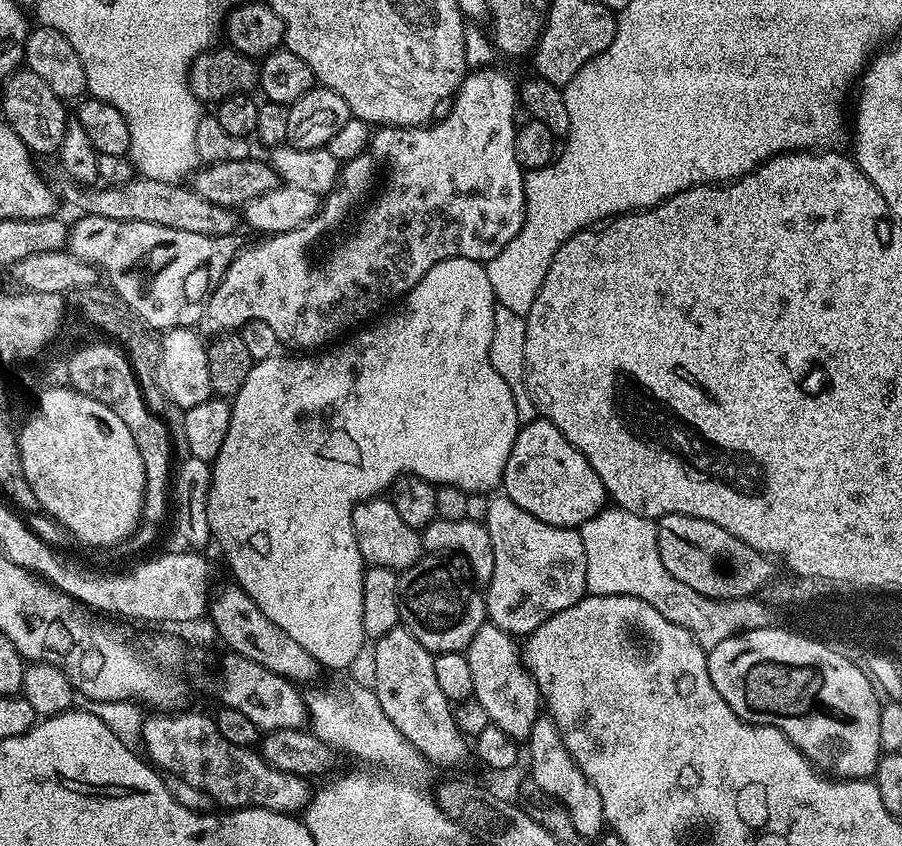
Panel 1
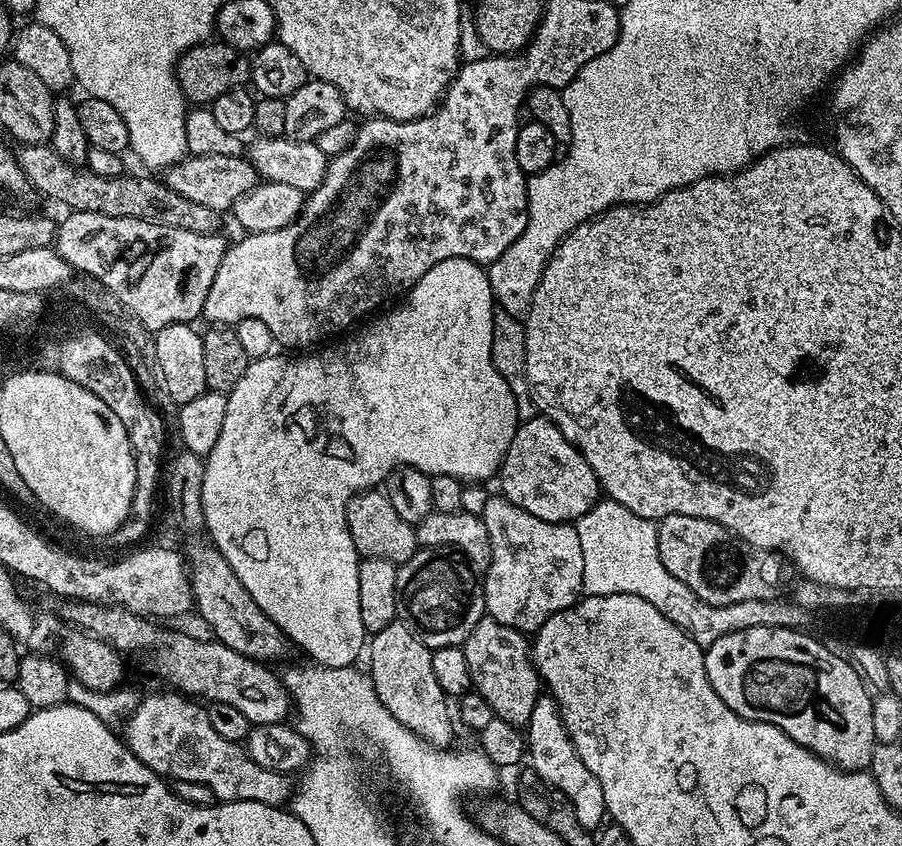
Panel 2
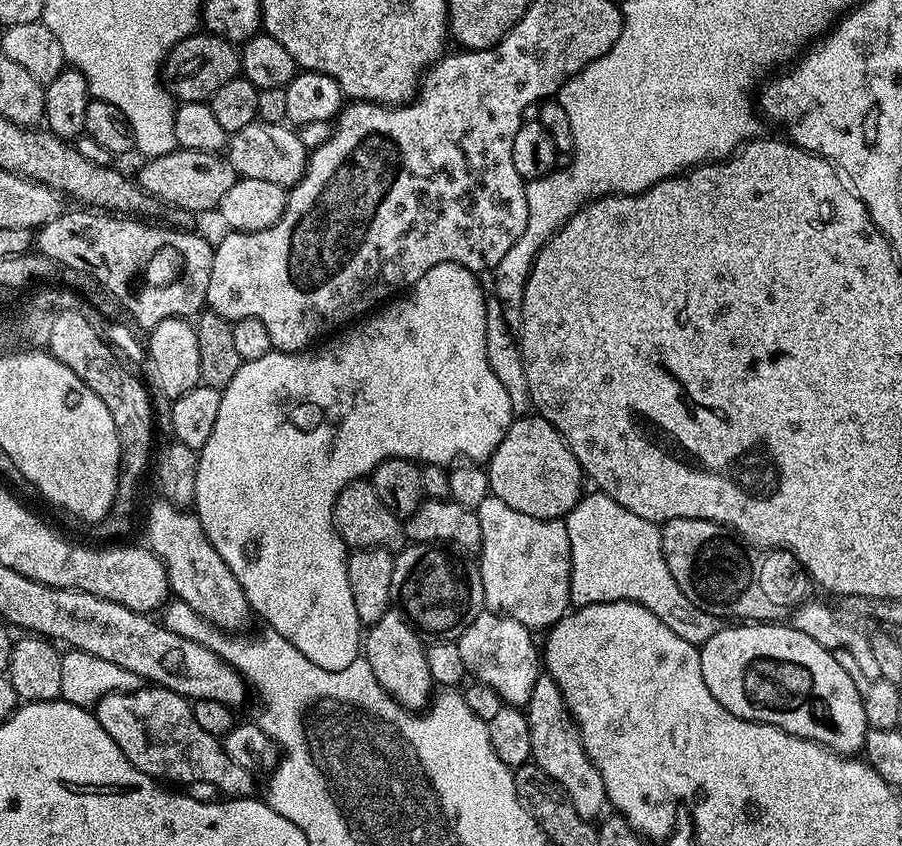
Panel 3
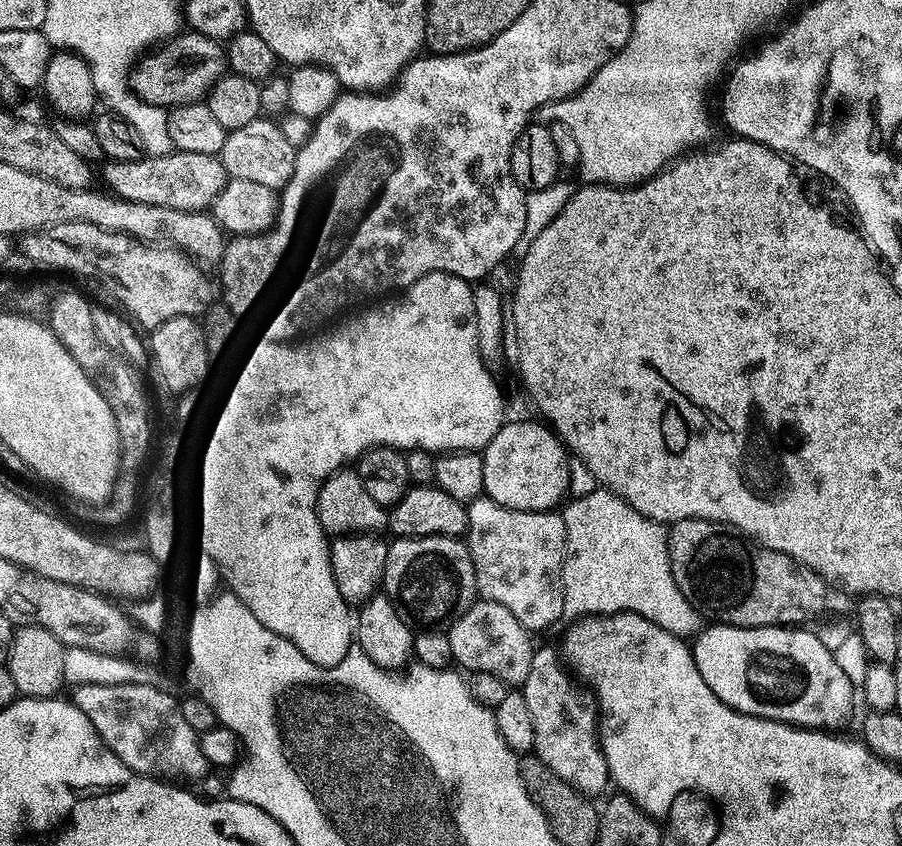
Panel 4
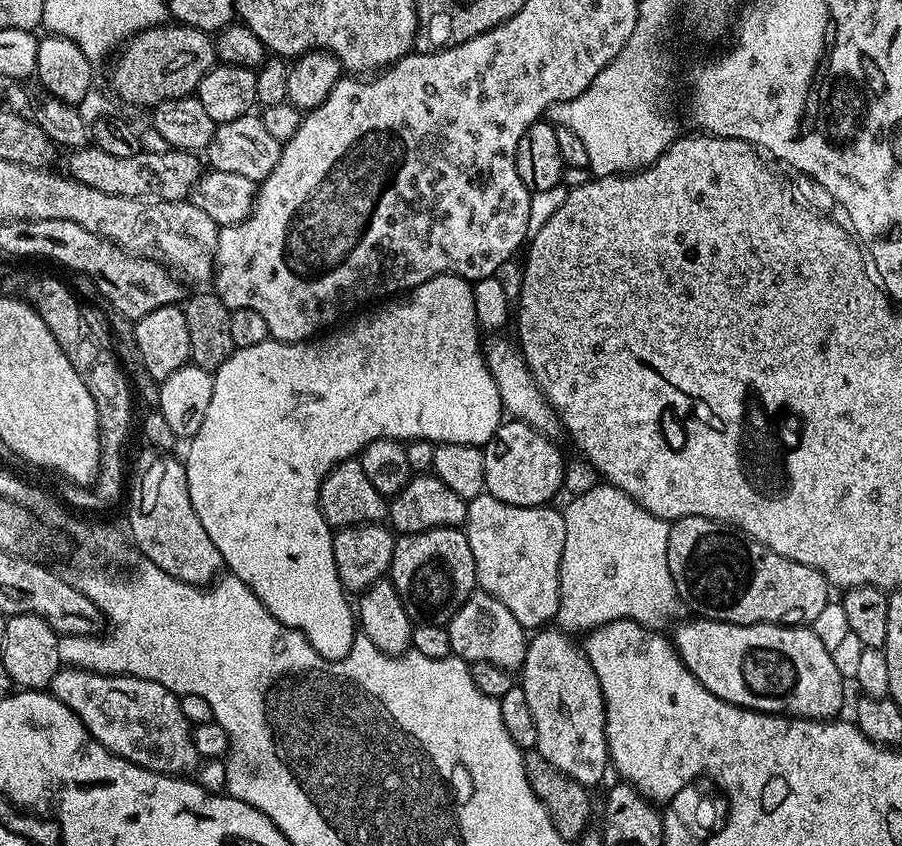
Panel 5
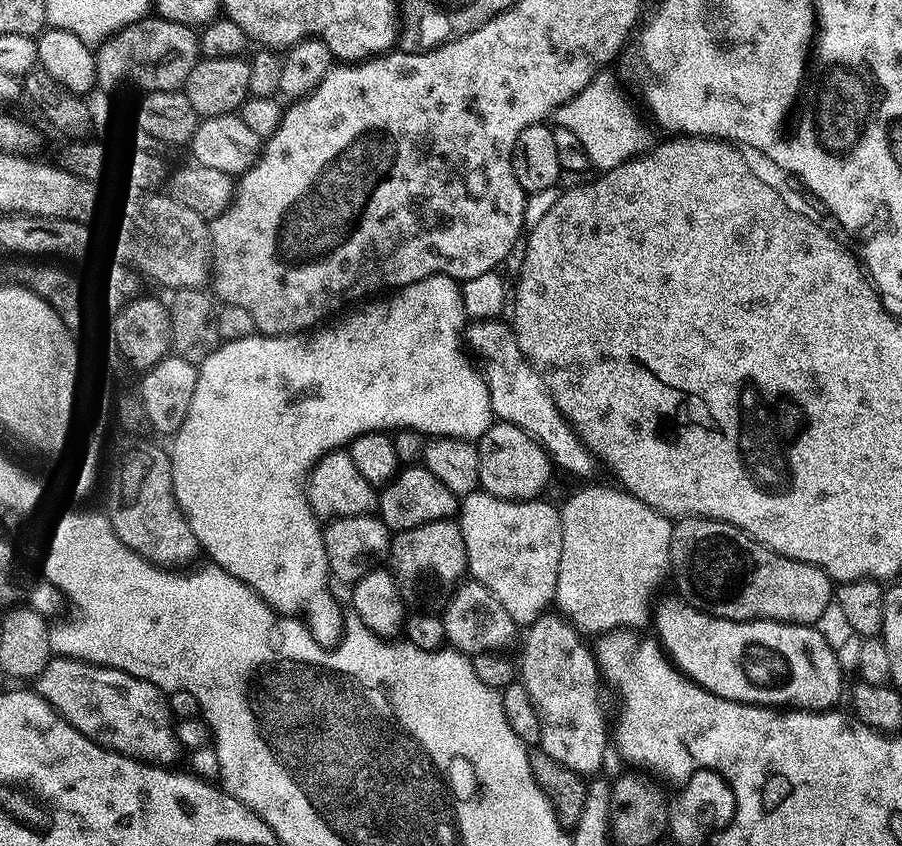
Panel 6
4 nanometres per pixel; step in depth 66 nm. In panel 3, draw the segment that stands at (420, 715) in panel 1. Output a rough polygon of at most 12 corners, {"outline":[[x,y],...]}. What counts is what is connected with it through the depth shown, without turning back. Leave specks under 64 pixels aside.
{"outline":[[396,610],[367,629],[363,655],[409,710],[434,696],[425,641]]}

